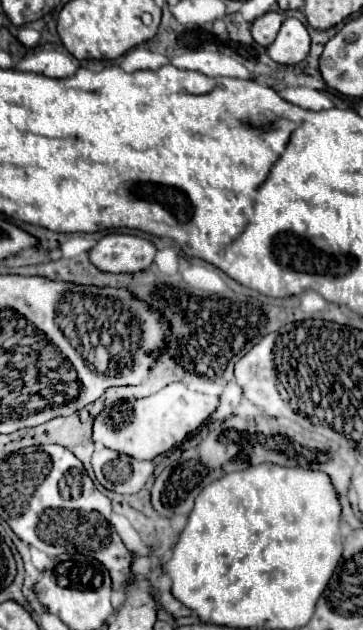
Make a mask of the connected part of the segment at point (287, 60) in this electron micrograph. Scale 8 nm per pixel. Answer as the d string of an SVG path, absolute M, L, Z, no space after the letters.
M289 17L283 21L277 39L271 43L267 53L279 65L297 65L307 57L309 43L311 39L305 25L299 19Z

